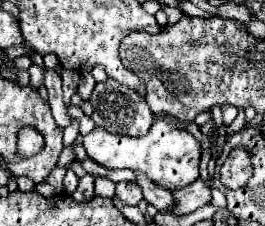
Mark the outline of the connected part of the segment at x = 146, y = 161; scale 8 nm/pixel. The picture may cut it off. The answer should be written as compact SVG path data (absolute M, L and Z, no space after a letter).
M155 122L149 128L149 134L131 138L131 136L119 136L111 134L103 128L93 128L85 138L83 146L91 160L95 160L101 166L107 168L131 168L141 170L151 178L155 184L175 190L183 188L199 178L199 160L201 160L201 144L195 140L193 134L187 134L185 130L171 128L169 122Z

